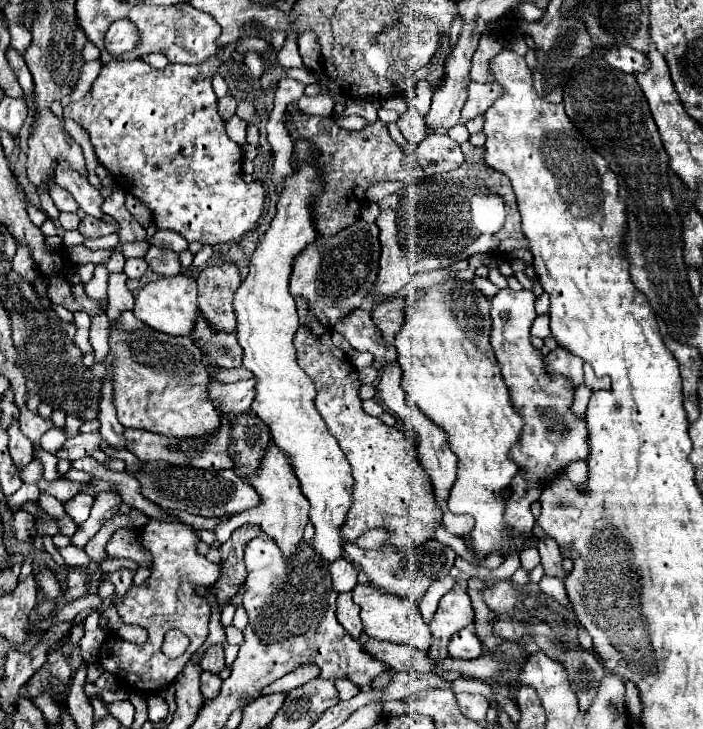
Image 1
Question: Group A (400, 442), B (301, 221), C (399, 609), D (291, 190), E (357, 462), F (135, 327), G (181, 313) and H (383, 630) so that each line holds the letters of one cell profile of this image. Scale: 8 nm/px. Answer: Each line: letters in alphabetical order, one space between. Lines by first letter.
A E
B D
C H
F
G

